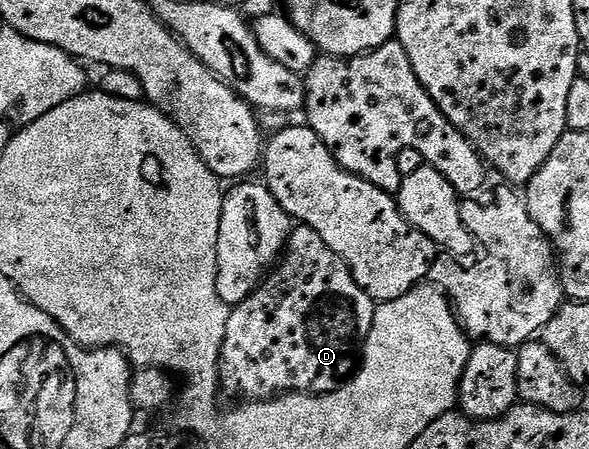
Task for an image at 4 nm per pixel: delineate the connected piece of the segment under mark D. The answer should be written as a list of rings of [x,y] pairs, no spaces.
[[[304,226],[292,229],[283,259],[262,280],[261,285],[242,304],[236,305],[227,318],[227,334],[217,365],[224,395],[267,400],[290,392],[320,394],[333,392],[354,375],[359,353],[371,334],[377,304],[349,273],[349,265],[315,234]]]

